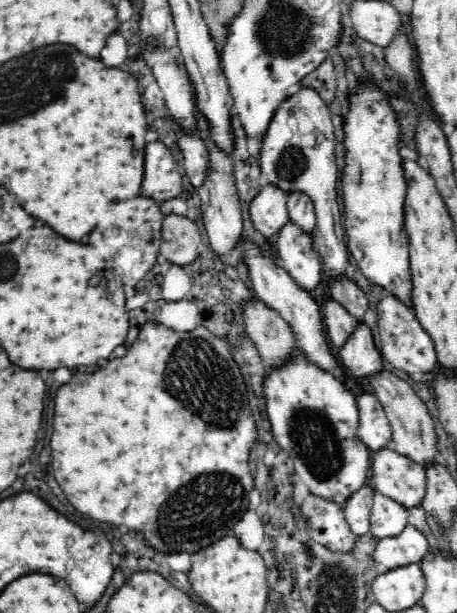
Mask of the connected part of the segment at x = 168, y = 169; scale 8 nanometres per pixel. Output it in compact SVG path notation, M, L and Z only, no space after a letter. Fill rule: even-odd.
M161 141L145 147L145 181L141 195L156 202L171 200L183 191L181 174L171 152Z

